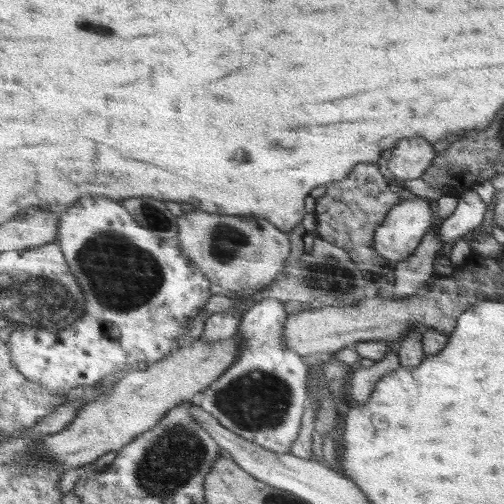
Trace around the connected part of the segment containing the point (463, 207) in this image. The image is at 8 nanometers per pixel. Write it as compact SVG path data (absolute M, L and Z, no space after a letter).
M470 188L458 195L457 208L448 219L439 224L443 244L458 240L469 232L477 232L487 206L478 193Z

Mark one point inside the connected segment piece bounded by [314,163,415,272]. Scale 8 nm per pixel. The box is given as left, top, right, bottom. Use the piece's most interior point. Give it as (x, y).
(348, 215)

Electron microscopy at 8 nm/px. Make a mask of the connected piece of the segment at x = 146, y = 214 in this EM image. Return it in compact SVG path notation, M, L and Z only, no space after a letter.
M136 198L125 199L122 201L127 209L138 222L145 227L153 229L158 236L168 240L180 235L180 226L178 226L178 216L174 216L168 208L166 202L157 198Z

